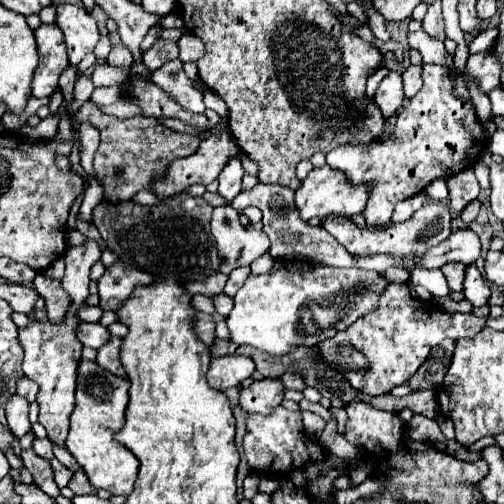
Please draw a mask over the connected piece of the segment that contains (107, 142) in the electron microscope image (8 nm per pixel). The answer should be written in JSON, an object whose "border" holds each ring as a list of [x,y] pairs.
{"border":[[[92,101],[84,103],[78,111],[78,121],[92,121],[94,127],[100,131],[100,147],[94,155],[94,171],[104,187],[106,201],[128,201],[142,189],[150,189],[150,181],[164,173],[164,167],[180,157],[192,155],[200,139],[194,135],[176,133],[156,119],[150,117],[130,117],[130,119],[116,119],[104,115]]]}

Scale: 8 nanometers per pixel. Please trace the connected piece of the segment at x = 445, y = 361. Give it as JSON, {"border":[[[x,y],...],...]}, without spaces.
{"border":[[[442,341],[438,347],[434,347],[430,351],[430,357],[424,361],[424,365],[410,379],[412,389],[420,391],[420,389],[436,387],[436,383],[440,383],[444,379],[448,367],[450,367],[454,347],[456,347],[454,341]]]}

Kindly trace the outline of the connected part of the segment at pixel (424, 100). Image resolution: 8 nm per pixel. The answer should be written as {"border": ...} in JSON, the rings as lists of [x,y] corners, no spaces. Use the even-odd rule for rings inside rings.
{"border":[[[434,63],[424,65],[422,79],[424,85],[420,93],[408,99],[398,113],[394,133],[368,145],[340,145],[326,155],[328,165],[332,169],[342,169],[350,181],[374,183],[374,193],[364,213],[368,225],[390,223],[398,201],[414,197],[434,179],[446,179],[470,167],[476,161],[476,143],[480,155],[488,141],[486,129],[476,117],[474,107],[454,95],[454,79],[446,67]]]}

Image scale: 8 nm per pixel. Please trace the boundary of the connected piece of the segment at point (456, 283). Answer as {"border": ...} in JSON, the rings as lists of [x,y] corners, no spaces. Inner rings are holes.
{"border":[[[450,263],[442,267],[442,273],[448,279],[448,285],[452,291],[462,291],[462,283],[464,283],[464,271],[466,265],[458,265],[458,263]]]}

